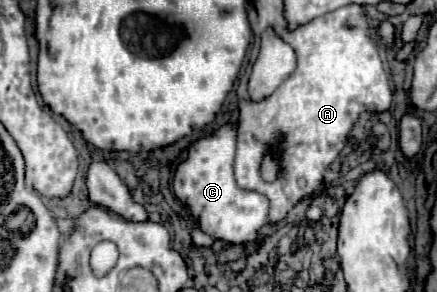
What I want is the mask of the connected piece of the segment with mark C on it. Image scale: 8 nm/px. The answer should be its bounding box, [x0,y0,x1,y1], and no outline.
[174,124,270,244]

